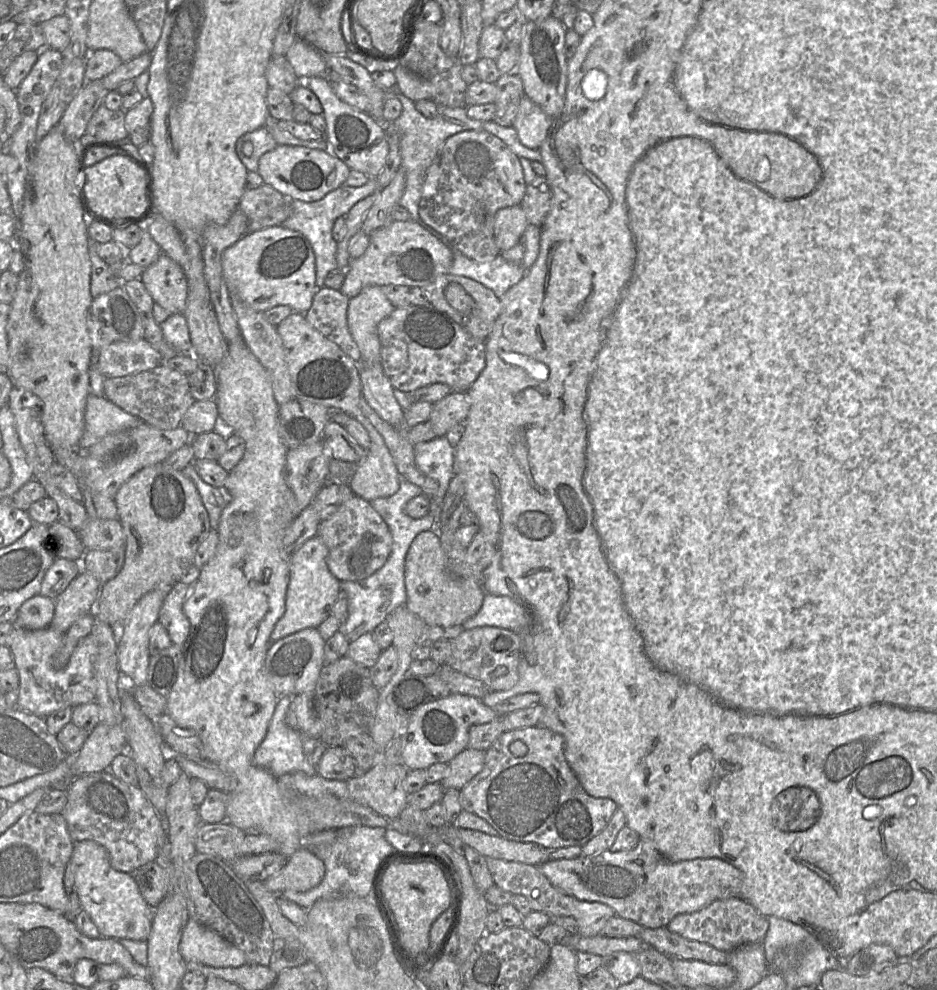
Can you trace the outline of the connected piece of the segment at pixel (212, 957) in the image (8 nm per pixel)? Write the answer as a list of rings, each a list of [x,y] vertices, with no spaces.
[[[189,919],[184,927],[179,952],[185,962],[197,962],[212,968],[242,968],[248,965],[244,953],[213,930]]]

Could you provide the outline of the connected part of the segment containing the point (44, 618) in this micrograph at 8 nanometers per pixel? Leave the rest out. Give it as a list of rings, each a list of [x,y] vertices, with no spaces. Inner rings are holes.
[[[37,594],[20,606],[13,622],[29,630],[40,630],[50,626],[54,613],[55,601]]]

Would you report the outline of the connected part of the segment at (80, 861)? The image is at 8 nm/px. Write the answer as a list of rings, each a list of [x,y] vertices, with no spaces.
[[[92,840],[74,843],[70,862],[81,908],[97,927],[100,936],[115,940],[147,941],[155,909],[146,903],[130,874],[111,866],[106,849]]]

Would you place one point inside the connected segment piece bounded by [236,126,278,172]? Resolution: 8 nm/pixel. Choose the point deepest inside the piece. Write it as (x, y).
(255, 144)

